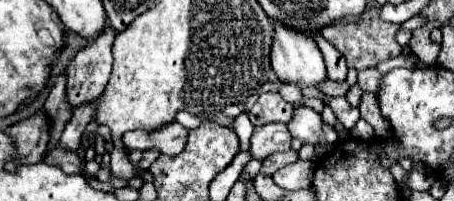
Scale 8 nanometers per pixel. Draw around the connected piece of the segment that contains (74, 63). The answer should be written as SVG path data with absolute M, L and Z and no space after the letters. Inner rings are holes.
M107 25L95 39L87 43L87 47L83 47L71 59L67 69L67 97L73 107L89 103L105 91L111 75L111 63L113 63L111 45L115 35L117 31ZM77 67L87 67L87 81L79 89L73 89L73 75Z

